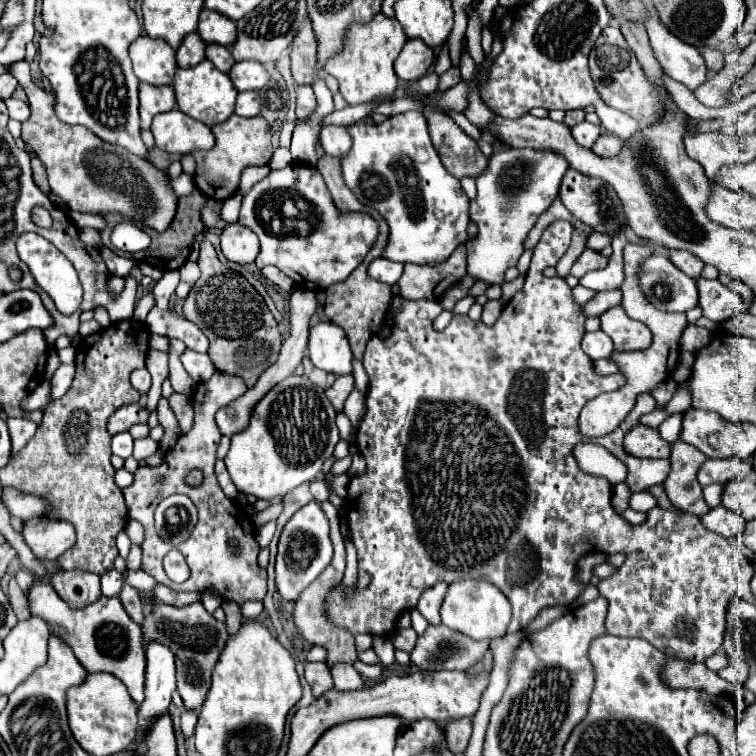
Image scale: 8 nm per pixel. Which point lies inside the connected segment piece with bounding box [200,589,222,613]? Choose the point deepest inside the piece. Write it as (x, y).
(209, 600)

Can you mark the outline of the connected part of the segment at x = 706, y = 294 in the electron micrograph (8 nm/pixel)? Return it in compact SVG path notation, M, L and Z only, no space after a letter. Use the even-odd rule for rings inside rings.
M696 279L700 291L700 307L704 309L704 317L714 323L726 323L742 309L742 297L720 281Z

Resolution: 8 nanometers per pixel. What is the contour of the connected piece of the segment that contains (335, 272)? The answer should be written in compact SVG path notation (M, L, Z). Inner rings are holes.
M294 163L288 165L286 169L270 171L260 183L256 183L252 187L252 191L248 195L244 195L238 223L250 227L260 237L262 249L256 257L256 265L260 269L264 265L274 265L282 273L286 273L296 285L302 285L304 289L314 289L314 291L320 291L334 283L344 281L362 263L364 255L376 241L376 221L372 217L368 217L366 213L344 213L344 215L338 213L326 185L324 185L324 179L320 177L320 171L316 167L302 167L302 165L294 165ZM270 189L272 191L274 189L292 189L310 205L316 225L308 237L288 235L288 237L280 239L280 237L264 231L260 217L258 217L258 201Z

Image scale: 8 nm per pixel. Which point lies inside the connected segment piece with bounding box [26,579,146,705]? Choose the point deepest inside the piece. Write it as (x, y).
(104, 639)

